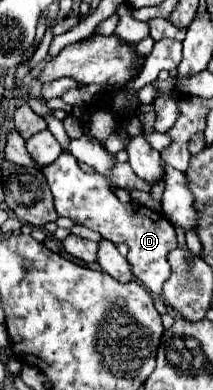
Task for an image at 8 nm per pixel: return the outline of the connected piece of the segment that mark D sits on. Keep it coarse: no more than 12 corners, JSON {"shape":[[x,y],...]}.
{"shape":[[71,154],[43,168],[57,214],[125,242],[133,274],[161,296],[175,230]]}

